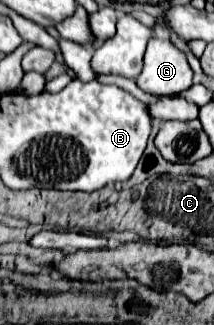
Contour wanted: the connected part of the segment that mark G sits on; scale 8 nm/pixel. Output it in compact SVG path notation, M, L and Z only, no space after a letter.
M151 37L143 63L143 73L137 77L137 85L145 93L157 97L173 95L193 83L193 71L185 59L185 53L171 41Z

